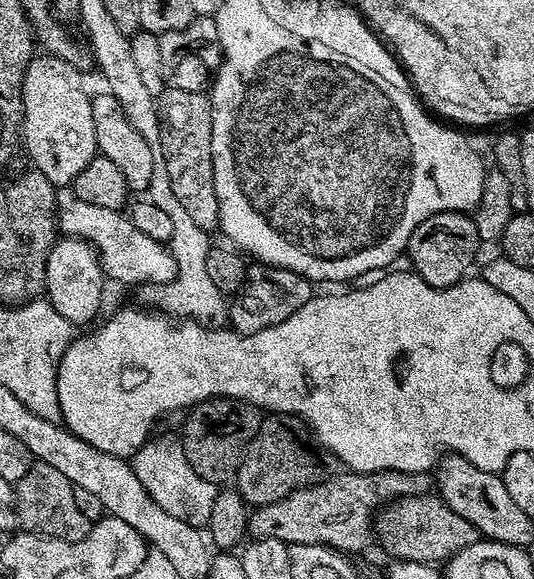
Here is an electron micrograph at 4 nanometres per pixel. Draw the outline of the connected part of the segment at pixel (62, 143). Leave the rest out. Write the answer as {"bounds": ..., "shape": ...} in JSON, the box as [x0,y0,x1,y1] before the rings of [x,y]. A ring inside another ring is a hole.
{"bounds":[21,54,97,186],"shape":[[[50,54],[36,55],[27,63],[23,72],[23,122],[21,125],[21,144],[31,155],[34,171],[45,174],[49,182],[56,186],[74,185],[77,174],[89,166],[91,159],[97,155],[95,146],[95,119],[91,105],[92,93],[83,85],[84,73],[75,65],[59,56]]]}

